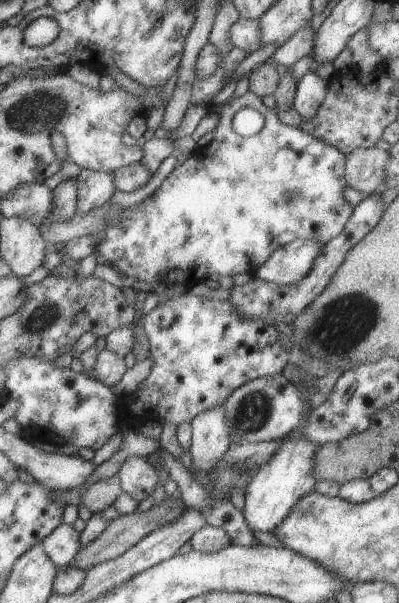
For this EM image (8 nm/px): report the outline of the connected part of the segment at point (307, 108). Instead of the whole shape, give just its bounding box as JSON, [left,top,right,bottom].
[291,70,327,118]

